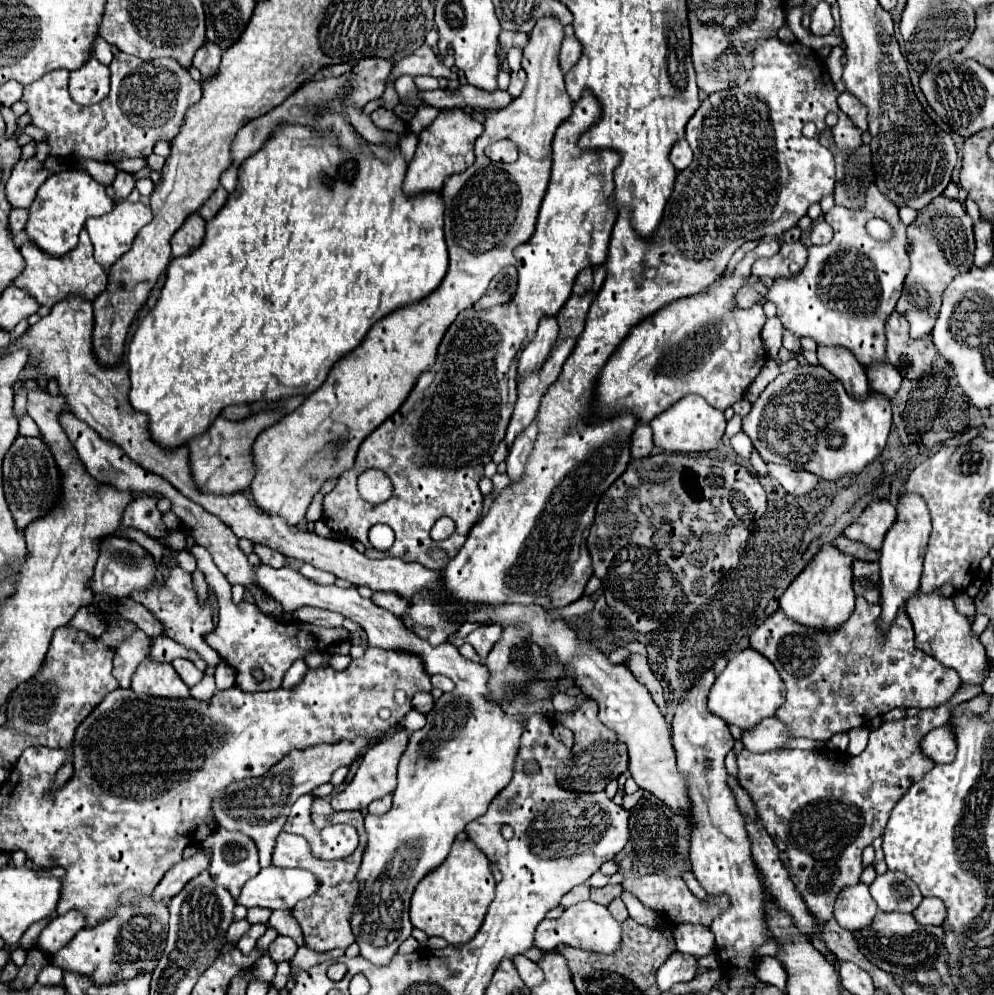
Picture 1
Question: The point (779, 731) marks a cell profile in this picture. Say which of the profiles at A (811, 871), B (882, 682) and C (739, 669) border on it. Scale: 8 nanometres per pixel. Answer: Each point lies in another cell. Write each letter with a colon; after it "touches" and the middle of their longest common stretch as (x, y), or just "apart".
A: touches (763, 752)
B: touches (786, 724)
C: touches (759, 722)

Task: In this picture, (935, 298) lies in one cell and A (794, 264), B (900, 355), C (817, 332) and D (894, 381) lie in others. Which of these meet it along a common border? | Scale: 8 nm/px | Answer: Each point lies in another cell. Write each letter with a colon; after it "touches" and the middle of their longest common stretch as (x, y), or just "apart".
A: apart
B: touches (908, 327)
C: touches (909, 267)
D: apart

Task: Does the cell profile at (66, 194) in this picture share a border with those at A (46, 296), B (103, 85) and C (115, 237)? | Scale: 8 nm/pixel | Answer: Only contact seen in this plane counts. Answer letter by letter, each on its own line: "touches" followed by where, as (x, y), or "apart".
A: touches (62, 254)
B: apart
C: touches (98, 215)

